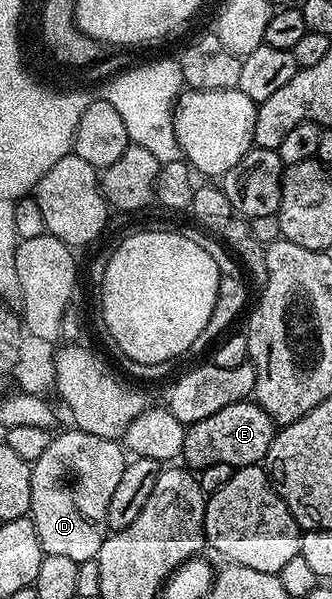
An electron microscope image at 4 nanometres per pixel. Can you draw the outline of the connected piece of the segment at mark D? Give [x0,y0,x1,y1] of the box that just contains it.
[30,430,126,564]

